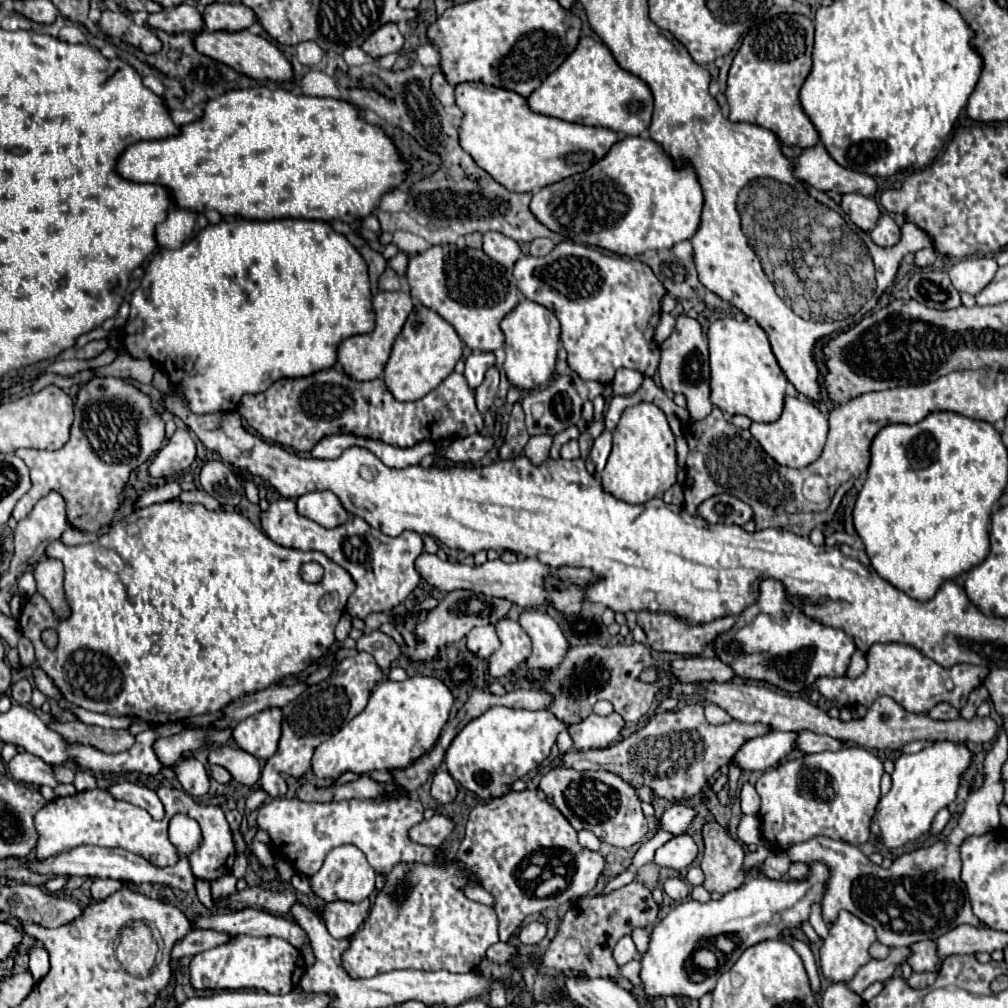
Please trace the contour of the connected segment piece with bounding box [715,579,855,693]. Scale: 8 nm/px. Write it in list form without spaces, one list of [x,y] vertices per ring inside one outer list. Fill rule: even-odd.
[[[767,579],[761,583],[761,595],[759,601],[751,607],[747,607],[739,617],[737,623],[727,631],[721,633],[715,639],[715,651],[717,657],[725,663],[729,663],[735,671],[735,675],[745,677],[745,679],[759,679],[759,681],[767,681],[783,691],[789,693],[799,693],[803,691],[803,685],[813,685],[815,679],[819,677],[841,677],[847,671],[849,659],[855,651],[855,643],[851,637],[847,637],[841,629],[833,629],[833,627],[825,627],[809,617],[805,617],[791,599],[787,599],[785,589],[779,581],[775,579]]]

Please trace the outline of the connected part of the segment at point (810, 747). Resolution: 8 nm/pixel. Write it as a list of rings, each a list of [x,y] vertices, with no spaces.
[[[797,731],[795,747],[809,755],[809,753],[821,753],[821,751],[837,751],[845,747],[845,741],[839,741],[827,735],[817,735],[811,731]]]

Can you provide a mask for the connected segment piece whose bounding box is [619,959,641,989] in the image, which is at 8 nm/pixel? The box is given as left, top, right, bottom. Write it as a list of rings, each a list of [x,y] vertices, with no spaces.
[[[633,959],[633,961],[629,961],[627,965],[623,965],[619,971],[621,971],[621,975],[625,975],[637,989],[639,989],[639,979],[637,979],[637,975],[639,975],[639,959]]]

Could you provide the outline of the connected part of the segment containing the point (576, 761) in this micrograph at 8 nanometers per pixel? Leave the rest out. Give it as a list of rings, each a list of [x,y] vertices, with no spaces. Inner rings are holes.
[[[685,705],[683,709],[655,715],[643,729],[635,731],[619,743],[613,743],[611,747],[591,751],[569,749],[563,755],[563,761],[567,767],[573,767],[577,771],[613,771],[633,787],[653,787],[655,793],[669,803],[687,803],[703,789],[709,777],[713,777],[721,767],[731,763],[731,759],[745,741],[765,735],[767,731],[769,727],[765,727],[763,723],[749,725],[735,719],[725,725],[711,725],[703,715],[701,705]]]

